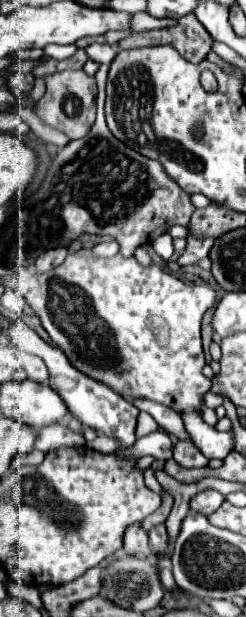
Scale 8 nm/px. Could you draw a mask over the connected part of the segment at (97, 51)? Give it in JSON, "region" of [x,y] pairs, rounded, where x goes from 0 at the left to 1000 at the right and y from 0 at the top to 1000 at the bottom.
{"region":[[[382,70],[382,73],[358,73],[358,76],[350,76],[350,86],[358,86],[358,92],[366,92],[374,99],[447,105],[455,96],[472,92],[480,79],[472,79],[463,73],[398,73],[398,70]]]}

